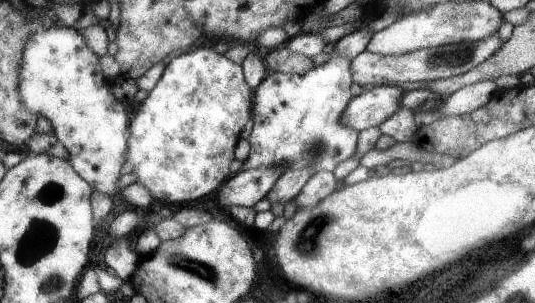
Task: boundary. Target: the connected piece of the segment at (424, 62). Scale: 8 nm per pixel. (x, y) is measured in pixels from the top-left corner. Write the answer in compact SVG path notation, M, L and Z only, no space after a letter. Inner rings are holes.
M495 32L492 33L492 36L484 37L483 40L464 41L458 44L420 49L400 57L380 57L380 55L363 50L352 58L352 82L358 83L362 87L379 86L380 83L394 83L399 86L414 87L416 83L445 79L468 72L476 65L482 64L490 56L494 56L502 47L498 33Z

